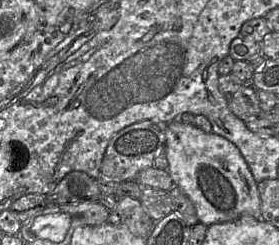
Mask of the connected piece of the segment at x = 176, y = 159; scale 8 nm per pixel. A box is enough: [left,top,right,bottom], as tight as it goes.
[164,120,263,226]

